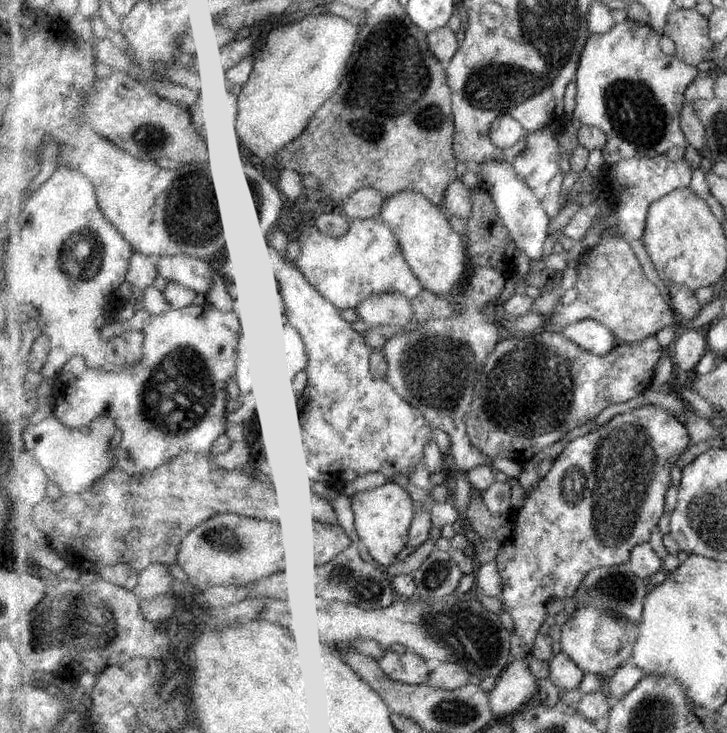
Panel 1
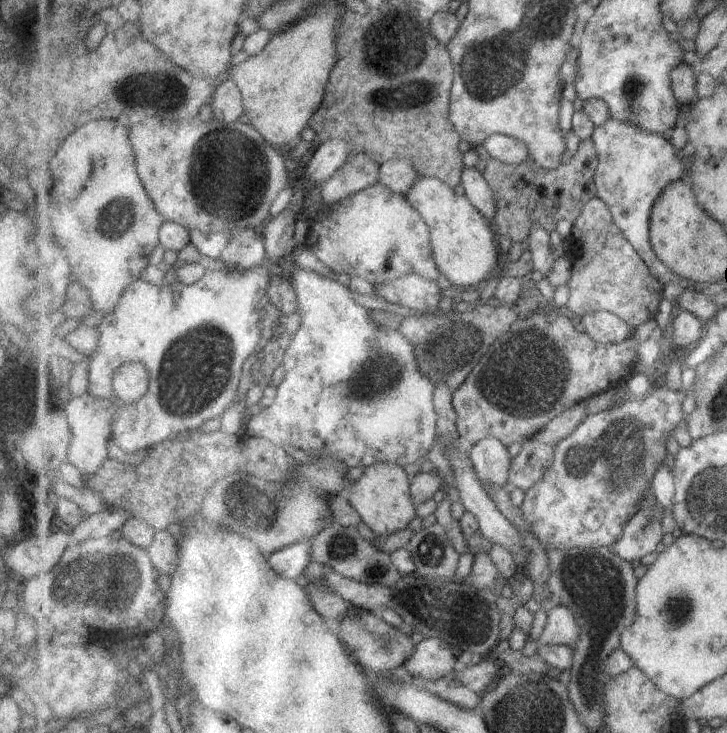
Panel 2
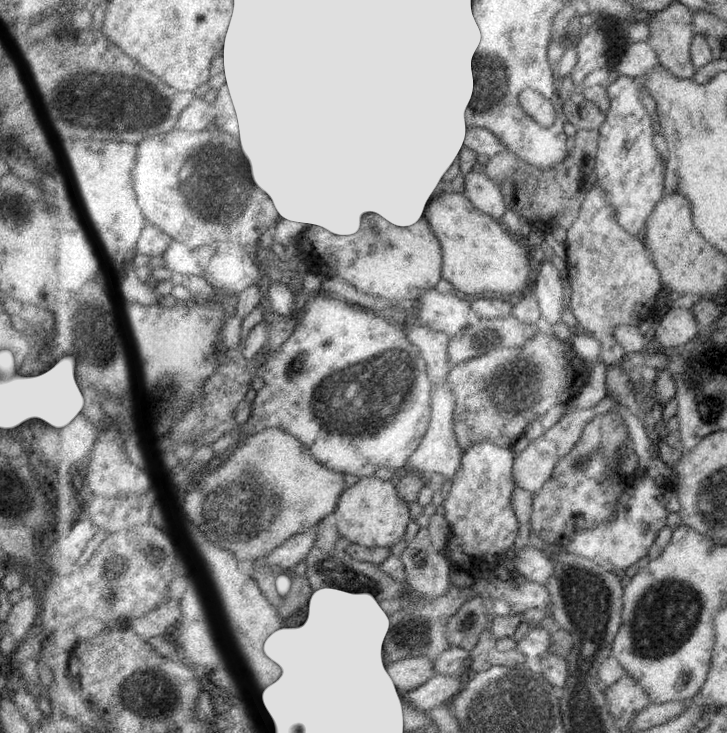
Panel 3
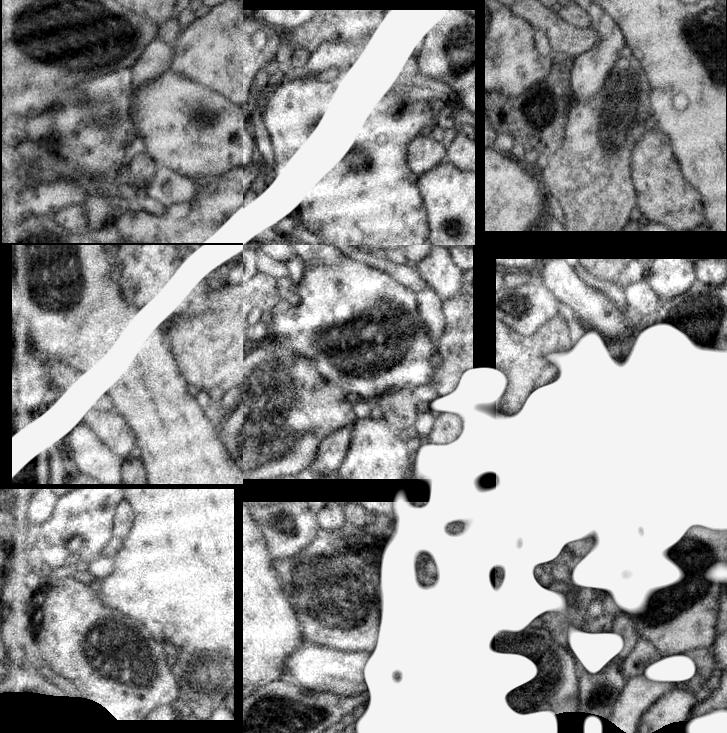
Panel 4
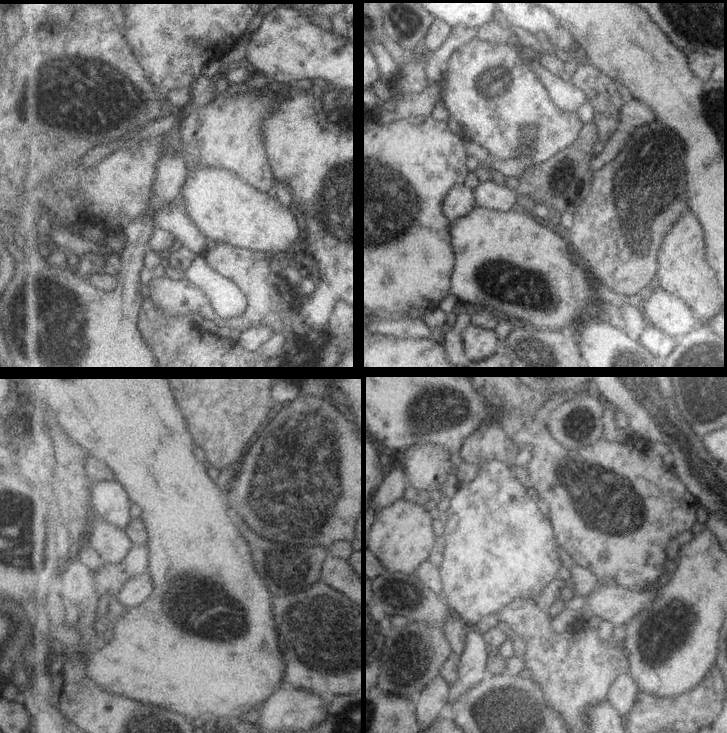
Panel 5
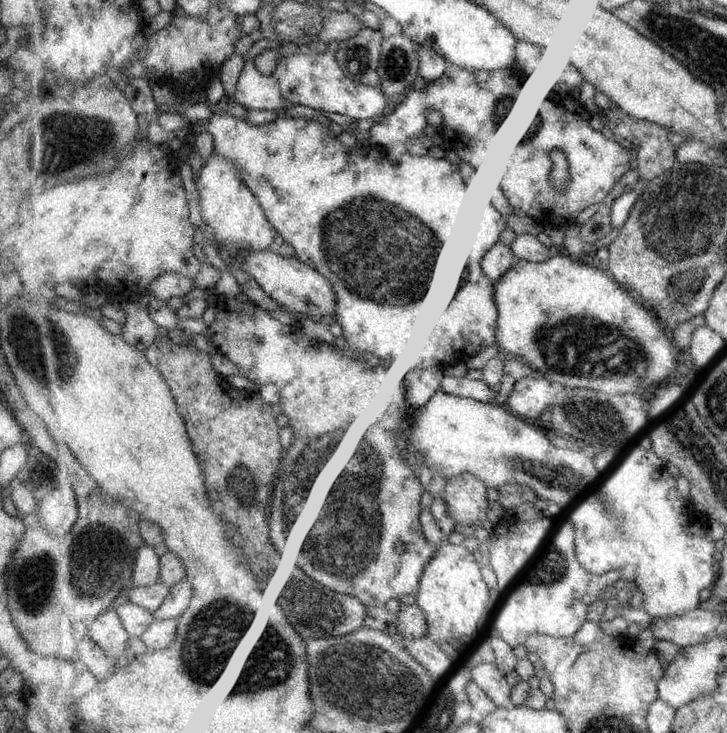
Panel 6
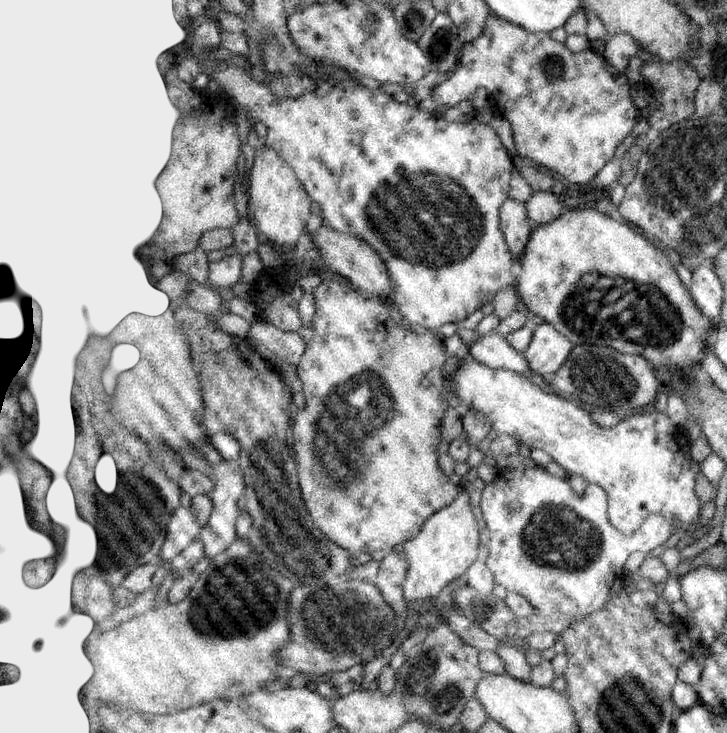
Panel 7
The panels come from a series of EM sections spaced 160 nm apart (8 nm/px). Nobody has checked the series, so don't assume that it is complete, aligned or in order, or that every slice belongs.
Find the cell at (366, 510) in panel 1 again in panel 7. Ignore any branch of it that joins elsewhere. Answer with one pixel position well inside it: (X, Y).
(449, 543)

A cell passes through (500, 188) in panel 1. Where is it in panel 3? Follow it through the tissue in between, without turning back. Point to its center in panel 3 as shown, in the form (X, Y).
(550, 288)

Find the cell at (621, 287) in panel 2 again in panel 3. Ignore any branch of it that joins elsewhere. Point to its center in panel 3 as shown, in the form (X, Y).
(615, 284)

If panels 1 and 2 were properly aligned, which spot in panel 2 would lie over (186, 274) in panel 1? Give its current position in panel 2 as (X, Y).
(216, 236)

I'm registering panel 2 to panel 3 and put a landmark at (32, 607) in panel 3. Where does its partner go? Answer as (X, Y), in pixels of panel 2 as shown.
(15, 614)

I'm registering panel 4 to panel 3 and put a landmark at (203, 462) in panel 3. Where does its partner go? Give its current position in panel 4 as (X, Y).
(228, 396)

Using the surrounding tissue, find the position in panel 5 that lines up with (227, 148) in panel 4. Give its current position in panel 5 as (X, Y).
(253, 219)

